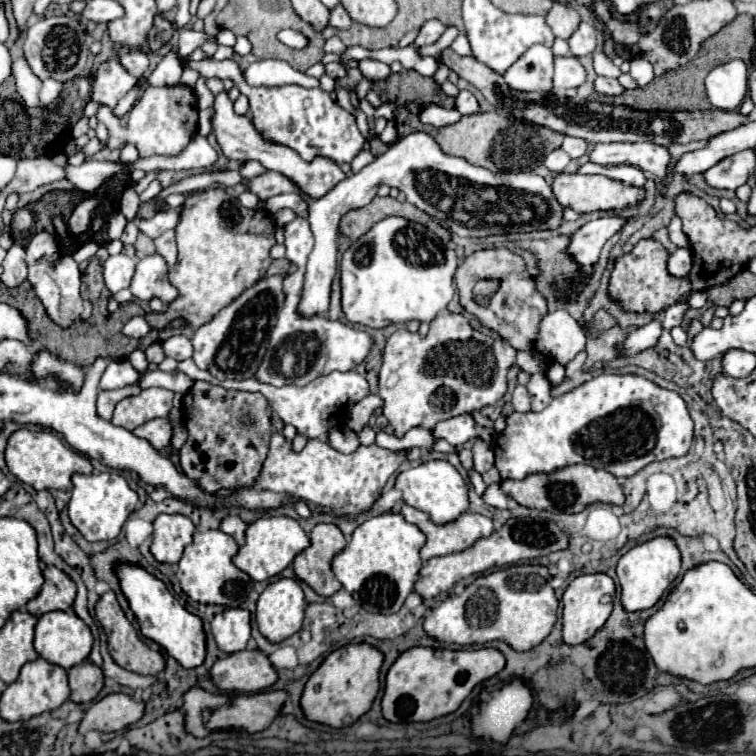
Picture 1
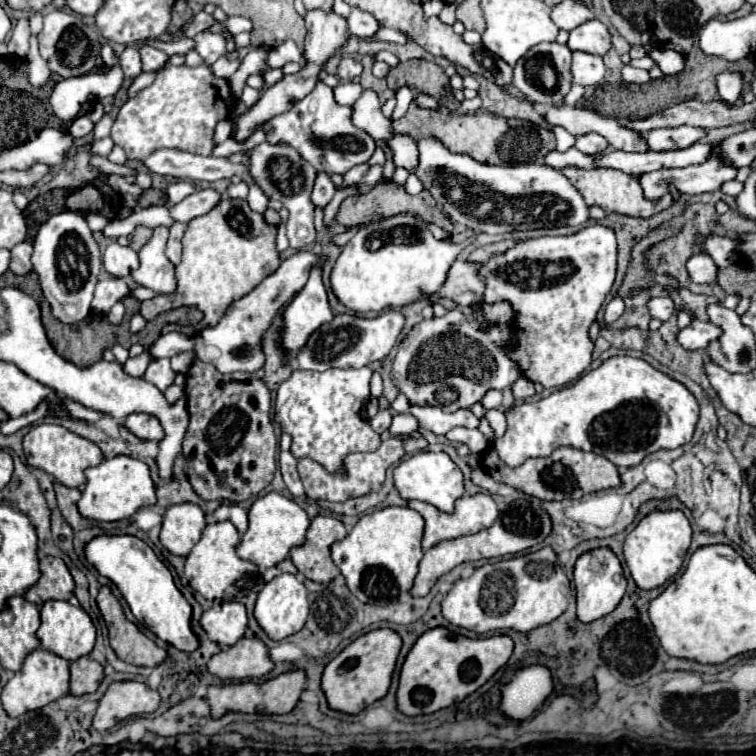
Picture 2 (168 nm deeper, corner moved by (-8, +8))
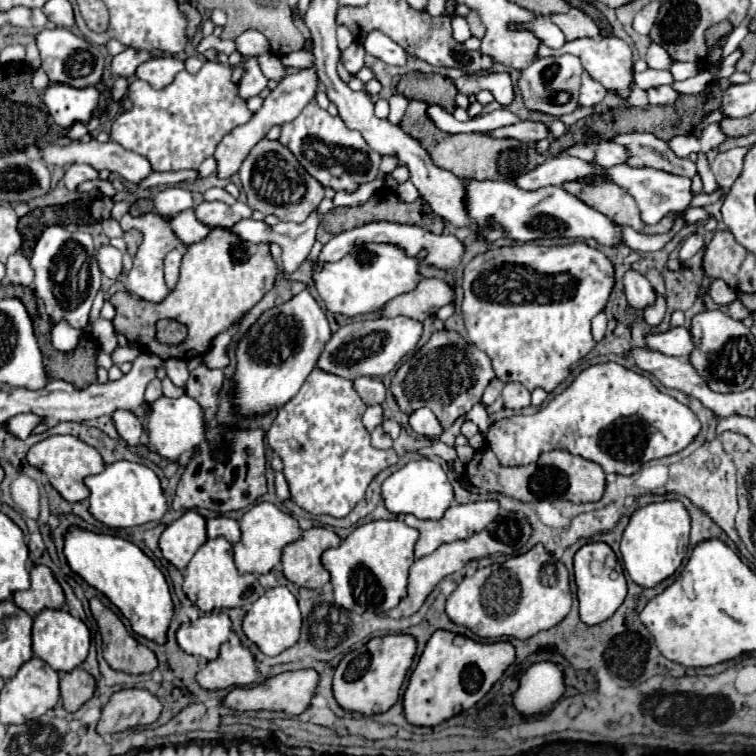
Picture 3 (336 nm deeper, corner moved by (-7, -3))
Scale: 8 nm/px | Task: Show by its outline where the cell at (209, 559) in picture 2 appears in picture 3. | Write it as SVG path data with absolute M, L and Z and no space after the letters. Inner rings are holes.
M225 538L207 540L195 552L189 566L183 570L183 576L185 576L183 592L203 612L213 612L221 608L249 608L261 596L261 592L265 592L257 576L237 572L233 562L233 544L227 542Z

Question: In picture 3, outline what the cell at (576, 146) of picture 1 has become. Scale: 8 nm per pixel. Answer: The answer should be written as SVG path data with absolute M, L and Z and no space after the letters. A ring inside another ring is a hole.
M597 142L593 150L595 150L595 164L605 168L611 168L615 164L625 164L627 160L625 148L613 142Z

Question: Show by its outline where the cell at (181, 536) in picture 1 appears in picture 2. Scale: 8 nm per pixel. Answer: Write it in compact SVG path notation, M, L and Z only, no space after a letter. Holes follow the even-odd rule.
M194 503L172 505L162 523L160 543L174 555L186 557L198 543L202 529L206 527L204 513Z

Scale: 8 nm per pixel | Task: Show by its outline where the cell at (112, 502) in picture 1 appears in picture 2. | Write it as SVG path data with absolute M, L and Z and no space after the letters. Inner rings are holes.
M116 455L86 469L86 487L78 501L78 509L84 517L96 521L120 521L134 515L140 507L150 505L156 505L156 487L150 477L150 467L144 461L128 455Z

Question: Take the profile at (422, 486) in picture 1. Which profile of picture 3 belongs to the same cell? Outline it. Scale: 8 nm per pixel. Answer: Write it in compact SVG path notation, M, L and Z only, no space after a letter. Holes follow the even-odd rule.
M427 458L407 462L403 468L393 472L381 486L383 500L389 512L393 514L415 514L417 518L433 518L439 520L445 510L455 502L453 486L445 474L445 470Z

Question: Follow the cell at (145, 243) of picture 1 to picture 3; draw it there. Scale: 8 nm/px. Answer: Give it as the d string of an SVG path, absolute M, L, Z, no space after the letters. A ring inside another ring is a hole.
M129 230L129 232L123 234L123 240L127 242L127 252L133 256L133 254L137 252L139 244L141 244L141 232L137 232L137 230Z

